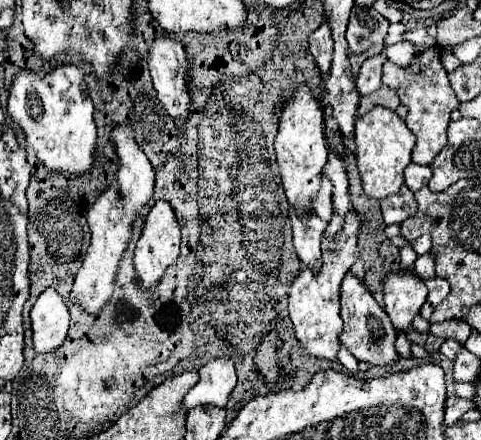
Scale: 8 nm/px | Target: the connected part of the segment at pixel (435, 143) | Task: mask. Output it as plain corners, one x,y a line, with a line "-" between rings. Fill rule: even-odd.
434,45
422,53
416,53
408,67
400,67
400,65
392,63
390,59
386,59
382,83
386,87
394,89
398,93
402,105
408,107
406,125
408,125
408,129
414,131
414,135
418,139
416,147
412,151
412,161
418,165
430,165
432,159
448,143
446,129
450,123
450,113
460,105
460,101
456,99
456,95
448,83
448,71
442,65
442,49

